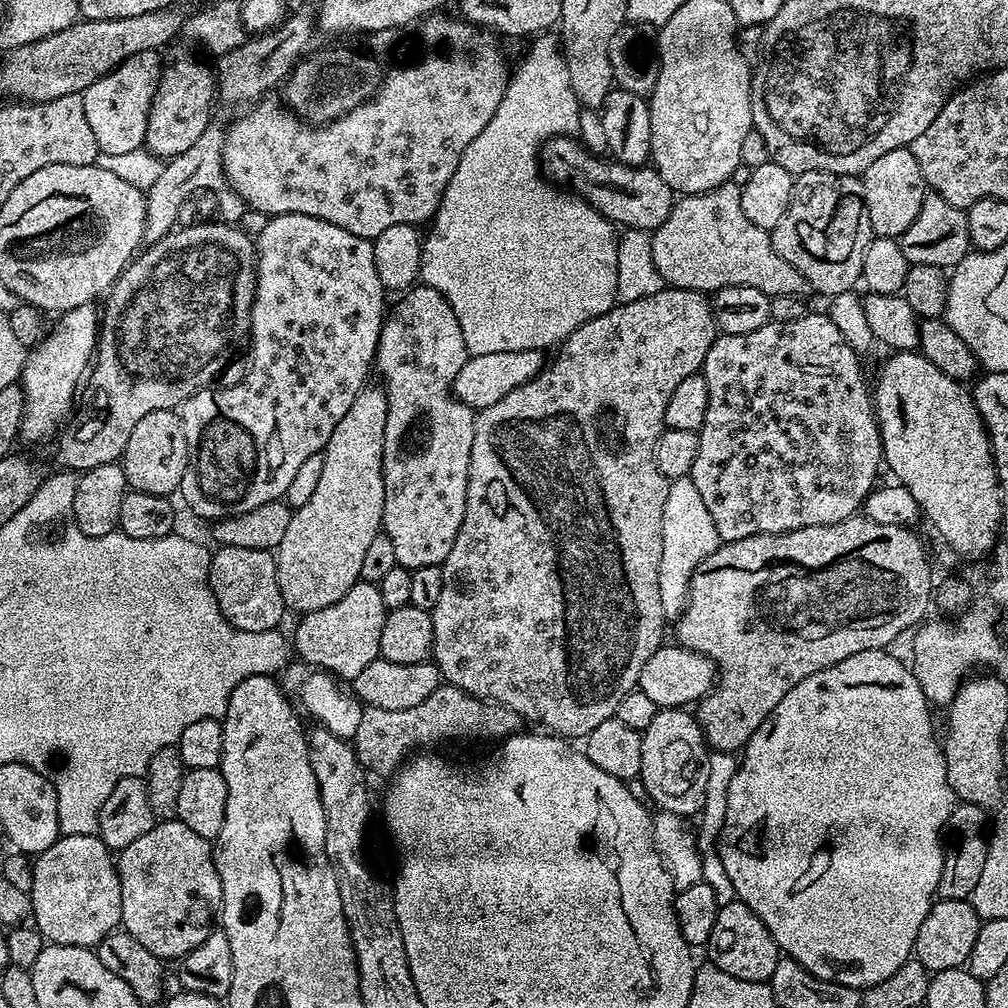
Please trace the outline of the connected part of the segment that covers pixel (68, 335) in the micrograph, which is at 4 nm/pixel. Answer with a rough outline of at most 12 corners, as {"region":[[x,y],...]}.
{"region":[[95,303],[63,313],[31,349],[20,440],[51,441],[96,355]]}

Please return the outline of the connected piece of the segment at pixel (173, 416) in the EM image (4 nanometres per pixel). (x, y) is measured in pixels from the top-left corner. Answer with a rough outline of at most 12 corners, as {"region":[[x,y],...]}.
{"region":[[179,413],[134,426],[120,463],[131,491],[167,497],[189,464]]}

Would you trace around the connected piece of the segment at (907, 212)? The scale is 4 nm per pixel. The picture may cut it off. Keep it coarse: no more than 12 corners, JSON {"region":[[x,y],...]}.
{"region":[[911,147],[862,173],[876,236],[899,238],[926,195]]}

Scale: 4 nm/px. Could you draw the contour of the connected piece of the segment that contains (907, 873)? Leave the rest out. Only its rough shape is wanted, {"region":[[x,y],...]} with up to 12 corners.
{"region":[[883,648],[743,746],[722,875],[861,990],[913,955],[958,803]]}

